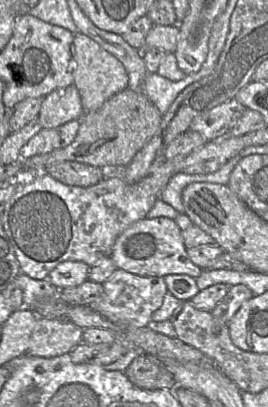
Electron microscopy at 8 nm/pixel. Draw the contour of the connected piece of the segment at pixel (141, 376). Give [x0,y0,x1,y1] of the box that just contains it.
[125,352,176,390]

